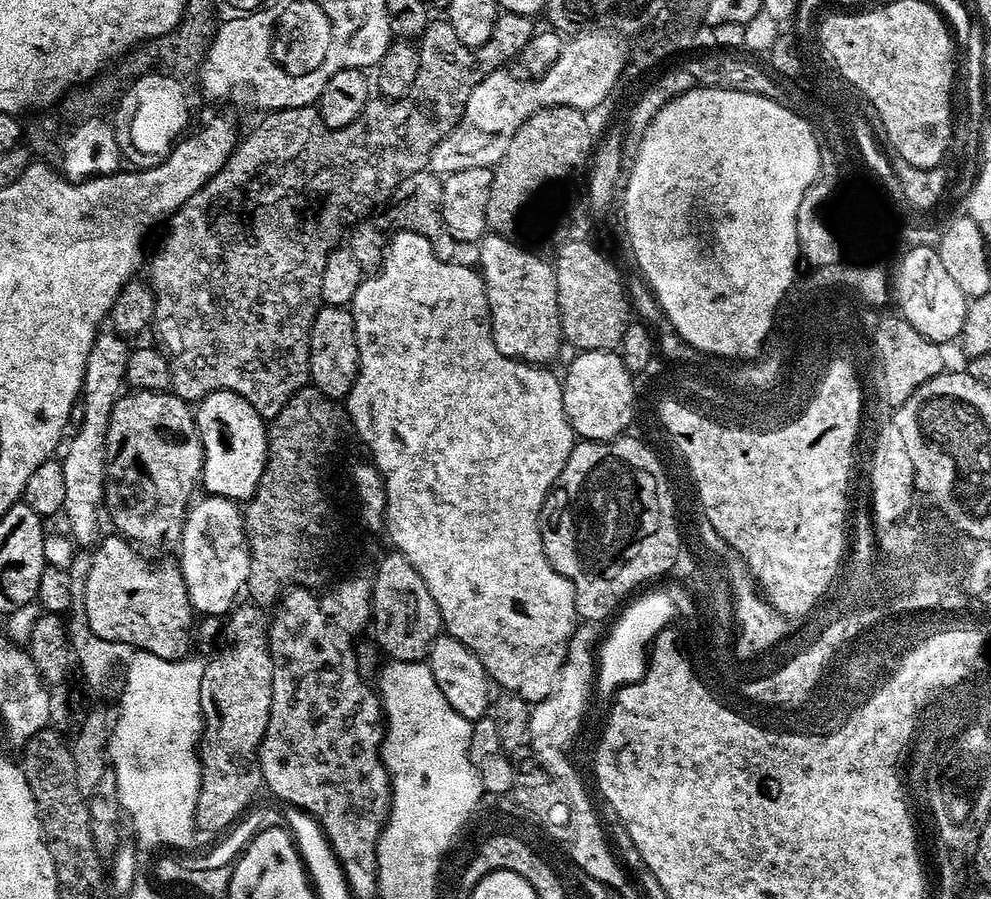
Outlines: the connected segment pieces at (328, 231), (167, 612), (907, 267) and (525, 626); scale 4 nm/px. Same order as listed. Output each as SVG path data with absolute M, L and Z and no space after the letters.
M501 11L500 16L494 22L494 30L490 33L490 38L486 38L486 42L482 42L477 48L471 49L466 47L458 39L458 34L454 34L454 26L450 26L447 22L447 19L440 18L440 20L436 20L436 18L429 19L428 25L426 26L426 30L418 37L418 47L416 49L416 53L418 54L418 74L414 77L413 84L410 85L410 90L407 94L405 94L402 98L398 98L397 100L385 100L383 98L372 98L369 99L368 104L365 108L361 111L360 114L348 126L343 126L341 129L330 129L327 128L326 125L323 124L323 120L320 117L317 109L315 107L309 106L307 108L283 108L282 110L278 110L277 112L268 112L265 115L265 120L261 122L260 125L257 126L256 129L253 130L252 133L249 134L248 137L241 139L239 143L237 143L236 148L232 152L232 157L224 163L222 166L222 170L218 170L218 174L214 174L206 183L198 189L196 193L194 193L188 201L185 202L176 212L171 213L170 221L172 220L172 225L169 226L168 232L169 235L167 236L166 240L163 242L162 246L157 250L156 254L151 258L148 262L148 276L146 276L148 284L152 290L152 293L155 298L155 312L154 312L154 319L152 323L152 330L155 331L159 340L162 342L161 347L165 352L165 355L168 360L169 366L169 374L171 376L171 391L175 392L178 398L182 398L183 400L187 400L189 402L199 402L205 400L211 392L217 392L218 390L230 390L234 394L238 394L242 398L246 398L246 402L250 402L250 406L254 406L254 410L256 413L260 415L266 422L269 422L275 418L276 415L279 414L279 411L282 410L284 406L286 406L288 399L291 398L300 388L305 387L309 383L310 377L308 374L308 343L310 342L310 334L312 333L312 327L314 326L314 318L316 317L318 309L321 307L322 301L320 299L320 295L322 294L322 270L326 270L326 258L333 250L345 239L346 233L353 229L356 224L363 221L365 217L369 214L367 212L372 212L379 209L381 206L388 204L388 202L392 198L392 194L395 191L396 187L402 182L404 178L409 178L412 174L417 174L418 171L422 171L429 167L429 160L432 156L432 152L436 146L448 134L450 134L451 130L454 129L456 124L460 120L461 114L463 114L464 103L466 103L468 97L470 96L470 92L474 90L474 86L478 83L482 82L484 78L492 71L496 71L498 69L503 69L510 60L515 61L517 57L519 57L520 53L524 51L526 45L528 45L528 39L534 34L534 27L532 28L533 21L529 19L527 16L519 16L518 14L514 14L513 12L506 12Z
M118 534L105 536L92 552L84 601L90 630L126 648L183 660L190 652L194 609L179 563L152 566L132 544Z
M922 246L911 255L901 255L900 277L894 280L894 300L900 303L899 315L914 326L926 338L937 342L952 340L956 335L965 331L965 325L969 321L969 297L959 288L958 282L942 266L942 258L929 247Z
M397 232L387 241L386 251L384 254L383 264L375 275L369 275L358 286L358 294L354 294L350 305L350 311L354 318L354 330L356 331L356 341L358 342L358 354L360 355L360 369L356 371L356 381L350 390L350 394L346 398L346 416L356 427L356 432L360 435L360 440L366 447L372 451L370 456L371 463L375 464L380 472L380 476L384 479L384 493L386 494L386 506L384 507L384 524L388 528L388 536L392 539L391 547L395 551L401 552L408 561L410 566L414 566L414 570L418 570L418 574L422 574L422 582L426 582L426 586L433 596L434 602L440 611L440 622L443 631L449 636L458 638L458 642L462 642L462 646L466 646L478 658L478 662L482 662L484 669L488 671L488 679L493 685L501 684L505 693L512 693L520 696L527 702L535 702L544 700L551 694L556 682L560 678L560 668L564 664L564 659L568 656L568 645L573 643L572 631L576 629L578 617L576 615L576 603L574 602L574 586L566 578L562 578L562 574L558 574L554 570L554 566L550 566L550 562L544 553L542 546L542 534L540 533L540 511L544 509L544 500L548 497L548 491L551 490L553 484L556 483L558 474L562 474L562 466L566 466L566 458L570 458L573 444L577 443L578 437L572 431L570 422L566 418L566 410L564 409L564 385L561 377L556 376L544 366L535 364L526 364L519 360L511 360L501 354L494 346L494 338L492 337L492 328L488 325L488 303L484 297L484 280L480 277L479 271L475 267L467 268L466 266L458 266L452 264L451 261L439 261L431 250L430 242L422 236L422 234L410 232Z

